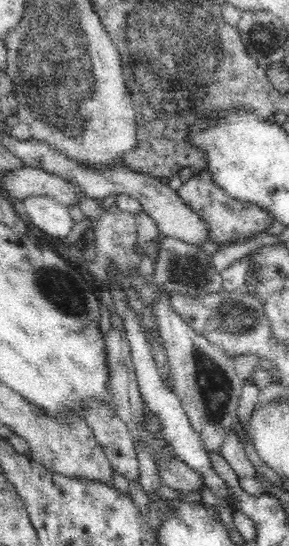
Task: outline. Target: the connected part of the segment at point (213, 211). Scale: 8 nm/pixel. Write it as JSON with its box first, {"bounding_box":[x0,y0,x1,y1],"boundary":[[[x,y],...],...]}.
{"bounding_box":[176,166,273,245],"boundary":[[[206,166],[203,167],[202,171],[193,173],[188,181],[176,190],[184,203],[208,222],[210,239],[220,245],[248,241],[254,235],[266,233],[268,227],[273,223],[273,218],[270,217],[269,213],[265,213],[261,207],[250,202],[237,201],[237,199],[230,198],[225,191],[219,189],[211,179],[211,174],[206,170]]]}

